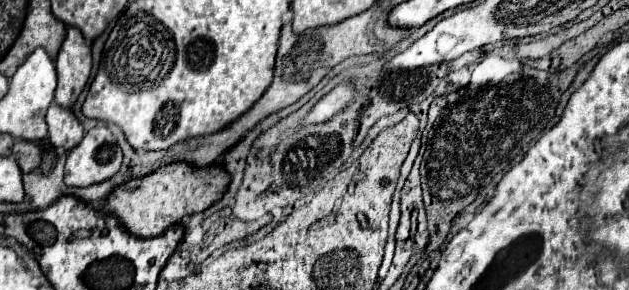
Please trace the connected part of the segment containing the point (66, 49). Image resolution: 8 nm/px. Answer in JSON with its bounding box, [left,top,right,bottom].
[55,27,91,107]

